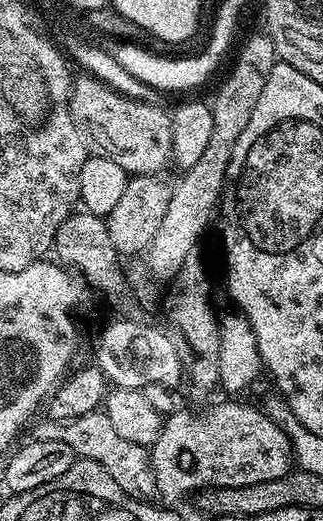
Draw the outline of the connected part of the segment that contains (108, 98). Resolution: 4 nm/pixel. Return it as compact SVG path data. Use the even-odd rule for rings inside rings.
M91 77L77 78L72 84L72 94L68 96L68 108L72 114L74 125L78 129L78 133L84 138L84 145L88 148L92 155L101 155L103 159L114 161L114 165L119 165L124 171L125 176L131 177L133 175L160 175L163 172L164 166L169 166L172 163L172 116L163 107L155 107L154 105L144 104L140 100L131 99L124 96L118 91L113 91L106 84L99 81L99 79Z

